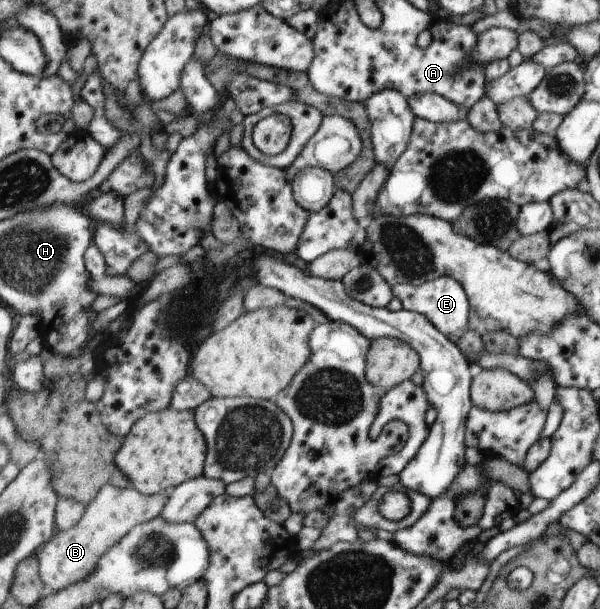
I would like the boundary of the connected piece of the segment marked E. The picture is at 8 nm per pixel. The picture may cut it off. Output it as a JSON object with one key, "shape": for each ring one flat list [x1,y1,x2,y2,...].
{"shape":[[445,276,435,281,429,281,423,285,409,283,395,284,393,287,394,297,399,299,403,309,414,311,427,316,429,321,443,334,462,336,469,329,469,316,471,316,470,301,467,292,461,282,455,278]]}

